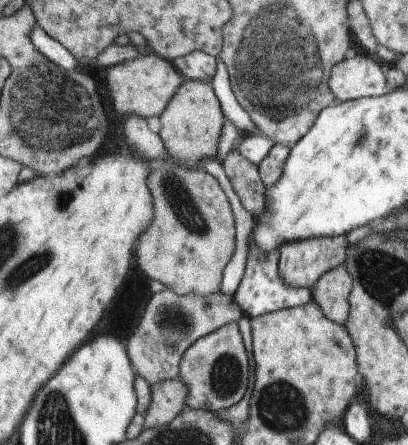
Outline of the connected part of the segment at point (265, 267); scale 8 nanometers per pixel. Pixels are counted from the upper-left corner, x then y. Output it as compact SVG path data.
M249 249L245 274L232 297L242 309L243 314L251 319L264 317L282 311L282 309L304 307L314 300L311 289L288 285L284 281L283 275L280 274L279 260L279 253L272 253L270 257L262 257L262 253L256 253L256 249Z

